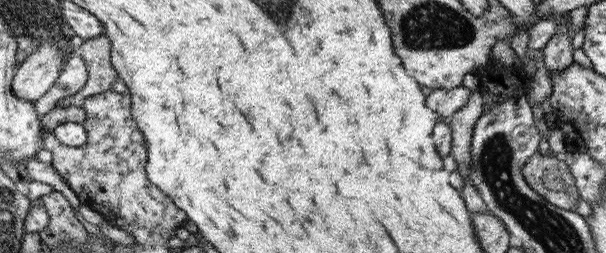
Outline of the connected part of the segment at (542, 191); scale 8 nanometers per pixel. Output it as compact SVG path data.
M532 156L522 169L522 176L550 205L572 211L578 204L579 191L569 166L557 157Z

